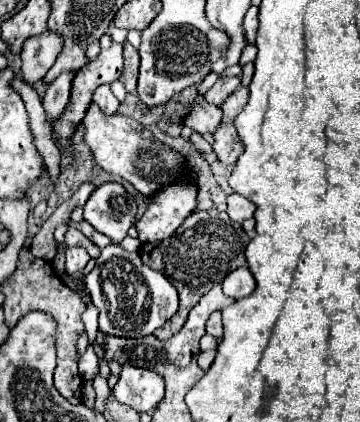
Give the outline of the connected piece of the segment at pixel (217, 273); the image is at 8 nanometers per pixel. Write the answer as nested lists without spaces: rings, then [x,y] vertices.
[[[205,210],[205,212],[193,212],[191,216],[185,218],[185,222],[177,228],[177,232],[157,244],[145,244],[141,246],[141,260],[153,268],[159,270],[179,292],[179,310],[175,312],[175,316],[165,322],[155,336],[159,340],[171,338],[173,334],[177,334],[183,324],[187,322],[187,314],[191,312],[191,308],[201,300],[201,296],[205,296],[213,284],[221,282],[229,272],[233,272],[235,268],[245,264],[245,246],[247,246],[249,238],[245,234],[245,230],[241,228],[241,224],[233,222],[227,212],[221,210]]]

